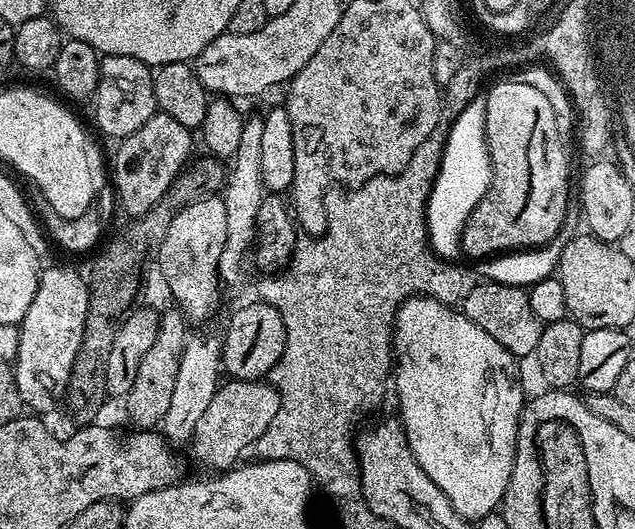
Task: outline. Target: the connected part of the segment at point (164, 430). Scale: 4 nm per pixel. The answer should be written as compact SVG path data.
M188 337L187 346L183 349L181 364L177 368L177 380L173 384L173 396L169 400L169 412L165 412L161 423L161 433L168 443L190 443L195 436L197 420L201 420L205 408L209 408L209 400L221 385L221 367L223 364L223 348L218 337Z

